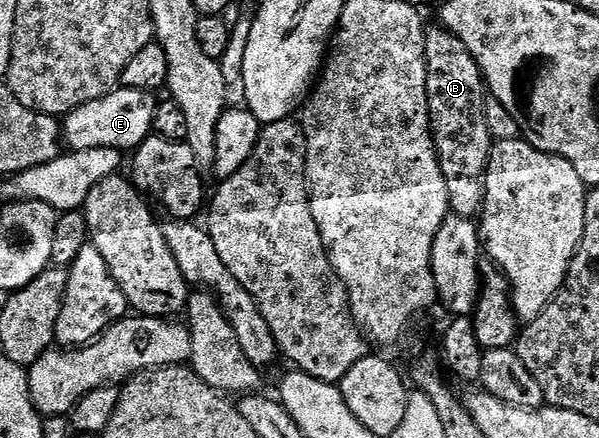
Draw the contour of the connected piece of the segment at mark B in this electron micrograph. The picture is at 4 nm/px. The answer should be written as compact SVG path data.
M440 24L430 25L425 32L425 102L429 106L429 130L433 133L433 143L437 149L437 163L441 165L441 171L447 180L450 211L460 218L480 215L485 199L485 169L494 144L494 138L487 130L484 119L486 97L487 87L485 79L481 77L479 64L471 52L467 52L463 40L456 38Z

